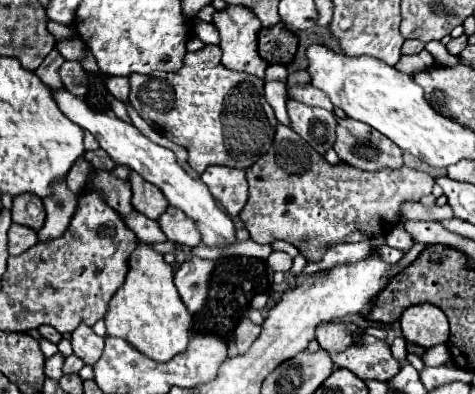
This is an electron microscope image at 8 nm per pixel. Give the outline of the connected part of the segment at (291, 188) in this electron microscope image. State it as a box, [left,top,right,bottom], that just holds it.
[240,125,434,263]

